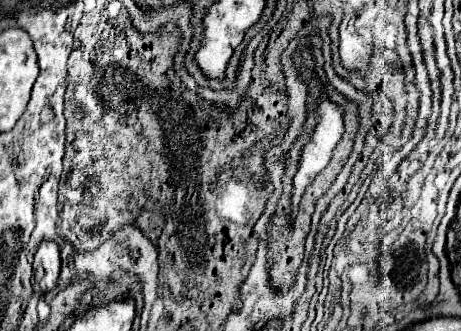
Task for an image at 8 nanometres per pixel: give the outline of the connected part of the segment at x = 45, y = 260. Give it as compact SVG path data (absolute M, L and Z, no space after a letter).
M43 241L33 259L33 291L49 293L59 281L59 247L53 241Z

